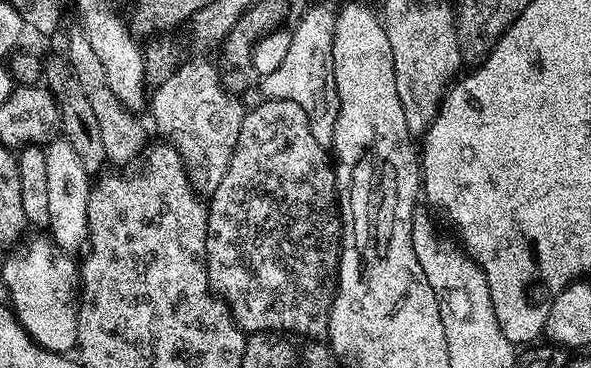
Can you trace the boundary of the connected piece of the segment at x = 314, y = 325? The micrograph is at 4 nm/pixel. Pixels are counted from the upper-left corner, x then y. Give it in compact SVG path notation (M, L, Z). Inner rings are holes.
M269 97L261 100L263 103L258 103L254 108L250 107L245 112L243 125L240 128L239 140L236 141L235 152L232 153L231 164L228 165L227 172L224 174L224 179L220 182L219 188L209 196L208 210L210 212L208 233L206 234L206 267L210 273L210 285L214 288L217 294L221 295L226 304L230 306L230 312L234 315L234 320L238 322L238 326L247 333L261 333L263 331L272 331L275 333L289 333L294 337L322 337L329 332L330 329L330 310L334 304L334 297L338 289L338 260L342 258L342 216L340 214L340 192L338 190L338 176L336 174L335 164L332 162L332 155L329 150L324 148L323 140L317 139L310 128L310 119L304 113L304 109L296 103L295 100L288 99L271 99Z

